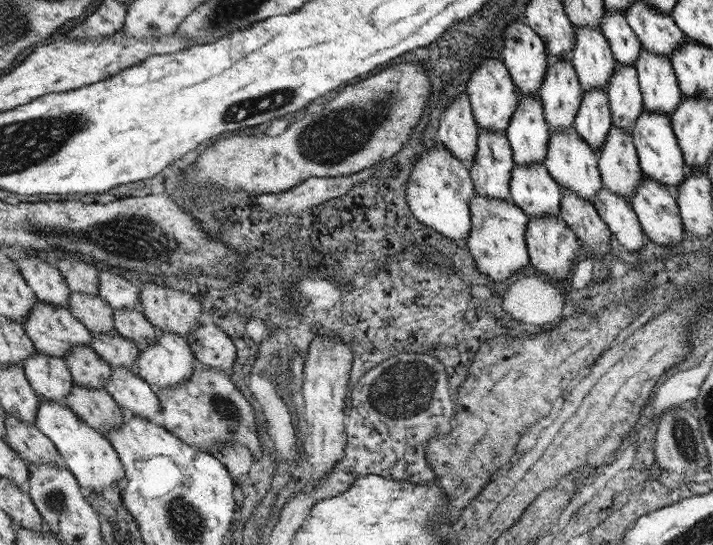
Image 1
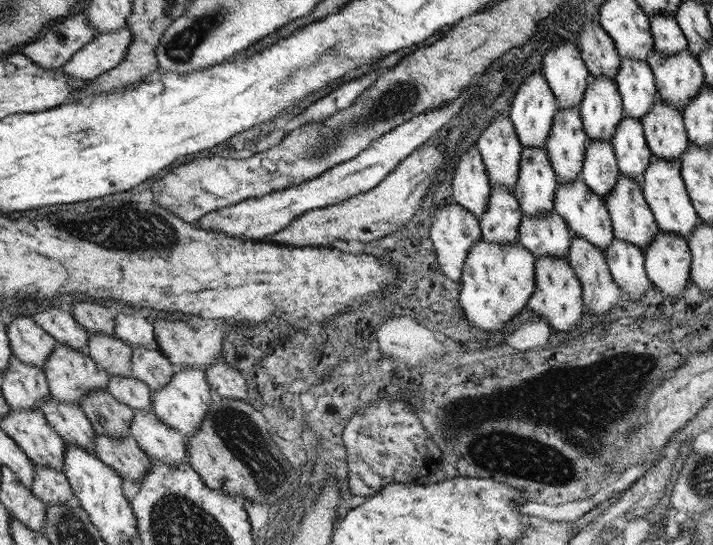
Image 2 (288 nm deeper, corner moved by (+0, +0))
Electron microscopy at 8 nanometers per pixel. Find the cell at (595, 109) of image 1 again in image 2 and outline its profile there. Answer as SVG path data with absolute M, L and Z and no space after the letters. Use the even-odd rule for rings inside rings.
M587 140L587 154L583 162L581 180L601 198L605 200L617 184L619 168L613 146L609 140Z

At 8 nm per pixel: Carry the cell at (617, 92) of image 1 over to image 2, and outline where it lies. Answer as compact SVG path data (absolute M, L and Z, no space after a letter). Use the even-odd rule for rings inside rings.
M623 116L623 122L619 122L619 130L615 130L615 138L611 138L609 144L613 146L619 174L641 182L643 174L647 172L647 166L651 164L649 160L653 158L653 152L647 146L641 120Z

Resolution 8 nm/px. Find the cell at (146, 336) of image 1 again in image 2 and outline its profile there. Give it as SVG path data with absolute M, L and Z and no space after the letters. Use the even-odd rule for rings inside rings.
M149 346L133 348L131 364L133 364L131 376L145 382L151 388L151 392L167 386L167 382L171 382L177 370L173 368L171 360L161 354L159 348L149 348Z

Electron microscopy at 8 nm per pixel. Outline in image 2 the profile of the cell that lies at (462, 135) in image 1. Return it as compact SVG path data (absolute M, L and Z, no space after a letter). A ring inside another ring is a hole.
M469 148L459 156L455 174L451 180L451 198L479 220L487 214L487 202L491 200L491 184L477 148Z

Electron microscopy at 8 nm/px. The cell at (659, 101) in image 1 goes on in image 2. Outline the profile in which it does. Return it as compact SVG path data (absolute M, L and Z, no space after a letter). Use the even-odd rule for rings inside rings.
M657 98L655 106L651 108L651 112L647 112L647 118L643 118L641 124L653 156L679 164L689 146L683 112L671 108L667 100Z

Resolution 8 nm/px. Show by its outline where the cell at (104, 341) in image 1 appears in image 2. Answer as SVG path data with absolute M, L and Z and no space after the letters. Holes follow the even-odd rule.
M109 376L107 392L135 410L151 410L151 388L133 376Z

